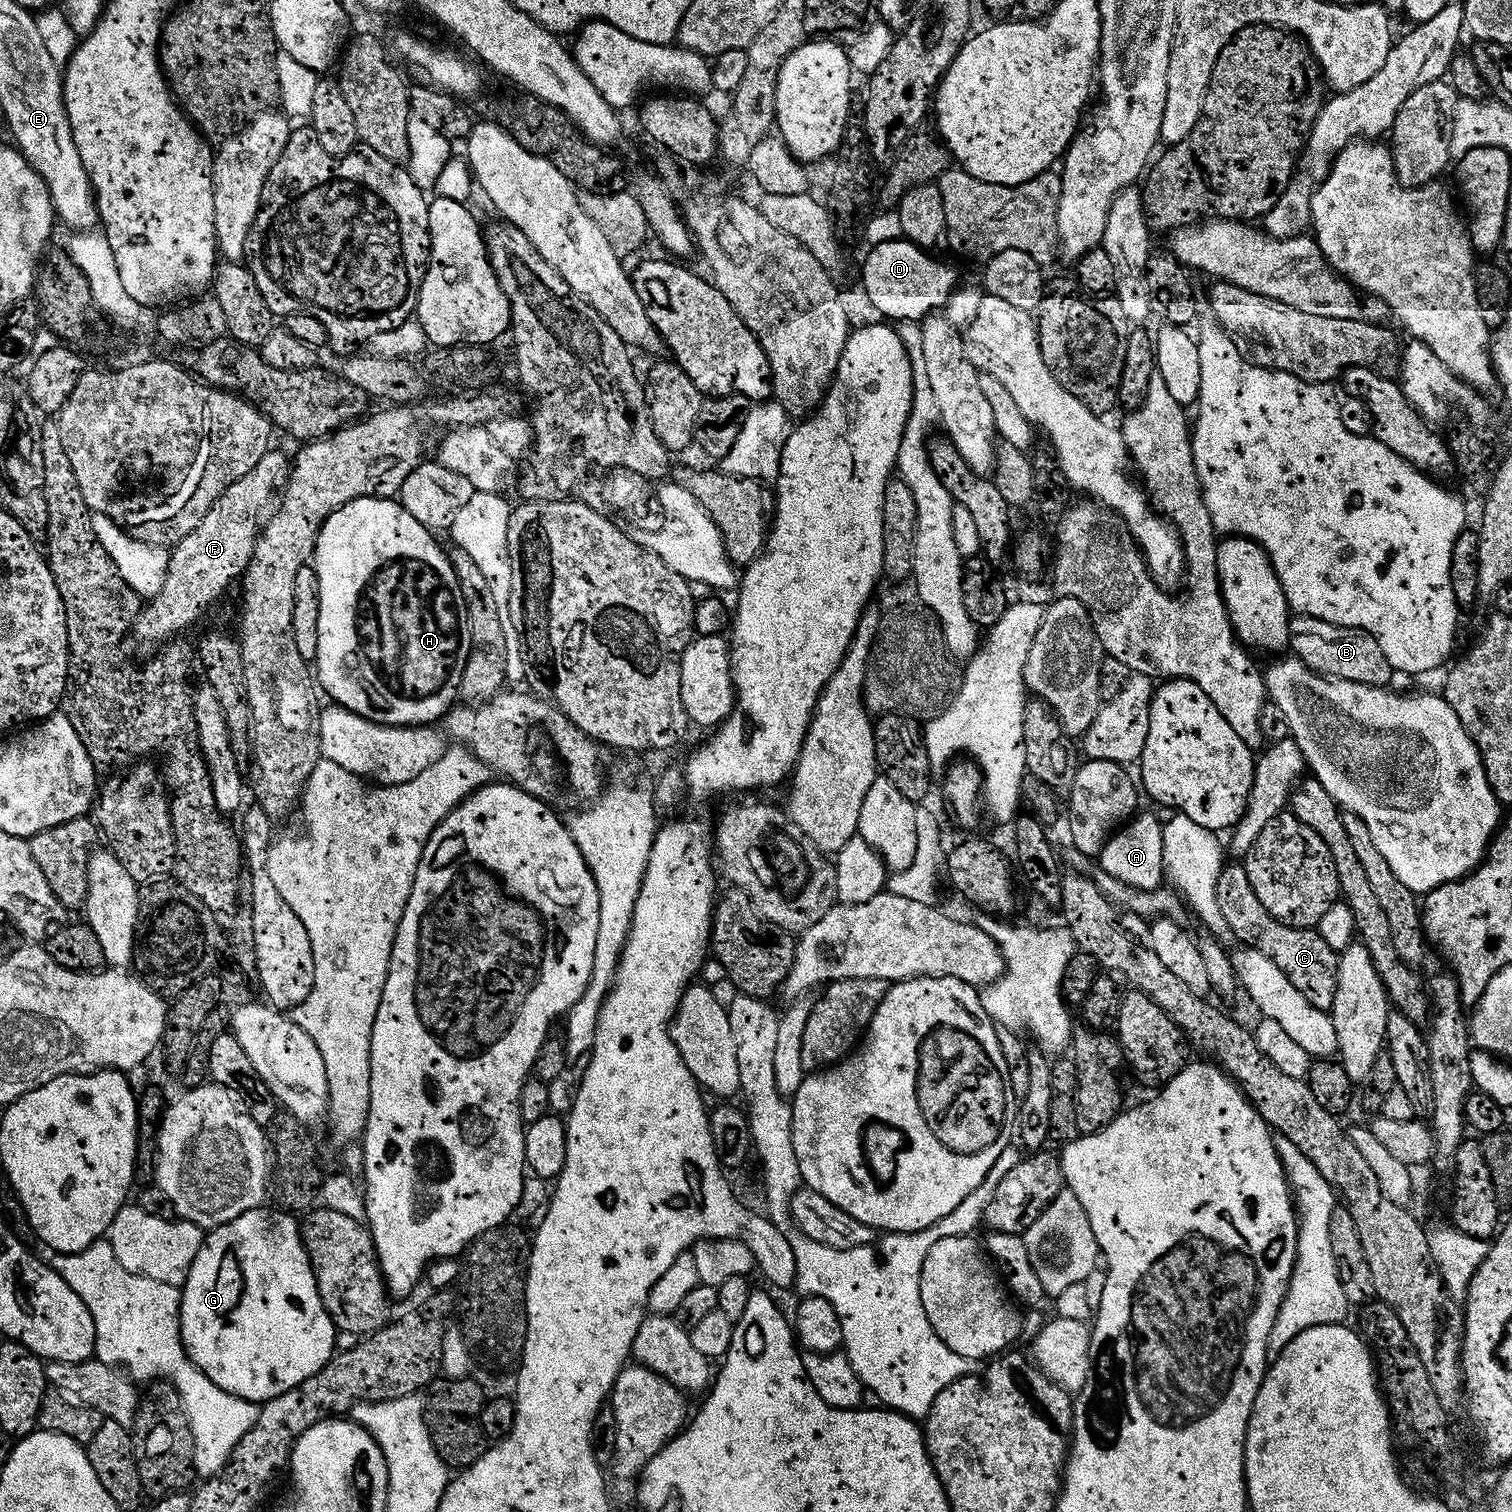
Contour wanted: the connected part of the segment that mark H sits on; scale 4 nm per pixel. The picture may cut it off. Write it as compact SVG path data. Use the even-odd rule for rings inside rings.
M367 496L351 500L346 506L334 510L324 519L322 530L316 539L314 567L318 574L320 605L318 606L318 650L314 661L314 676L329 701L335 702L348 712L372 720L375 724L393 726L425 726L431 720L439 721L457 703L460 695L462 674L466 668L472 647L472 625L470 623L470 604L460 586L456 565L452 557L435 540L433 529L422 526L414 514L410 514L395 499Z

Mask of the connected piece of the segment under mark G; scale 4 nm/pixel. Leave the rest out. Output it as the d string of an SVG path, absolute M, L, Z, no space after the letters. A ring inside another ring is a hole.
M261 1206L254 1210L246 1210L246 1214L238 1214L238 1218L211 1229L205 1235L198 1254L194 1254L194 1262L186 1274L186 1282L180 1288L180 1337L184 1343L186 1354L192 1359L194 1366L198 1366L198 1370L202 1370L202 1374L206 1374L206 1378L210 1378L210 1382L214 1382L214 1386L218 1386L238 1398L253 1402L269 1400L298 1386L298 1382L310 1378L316 1372L321 1372L324 1365L332 1359L337 1351L338 1329L333 1324L330 1314L322 1306L322 1298L318 1294L312 1263L307 1250L304 1249L304 1240L300 1236L300 1224L297 1217L279 1207L268 1207Z

